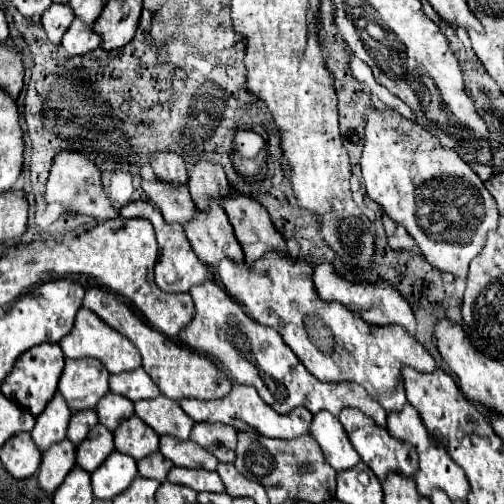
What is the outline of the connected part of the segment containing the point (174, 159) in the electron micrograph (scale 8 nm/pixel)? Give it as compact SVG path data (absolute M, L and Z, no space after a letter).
M157 152L149 158L151 168L161 182L173 182L173 184L185 184L187 182L187 168L179 154L171 152Z

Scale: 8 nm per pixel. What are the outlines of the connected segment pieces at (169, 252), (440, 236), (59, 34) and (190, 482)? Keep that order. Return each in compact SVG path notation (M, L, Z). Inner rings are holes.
M129 202L119 212L121 212L123 218L145 216L155 226L155 234L157 234L157 242L159 242L159 260L155 264L155 284L161 290L165 290L165 292L189 292L191 286L201 284L209 278L207 266L191 250L191 244L187 242L187 236L185 236L183 228L179 228L177 224L163 222L163 216L159 214L159 210L151 202Z
M369 110L361 170L367 196L381 204L385 214L413 236L427 262L437 266L445 274L465 278L469 262L479 254L479 250L483 250L487 232L495 230L497 226L495 200L483 186L481 178L469 168L469 164L463 162L455 150L441 146L439 138L435 138L431 132L427 132L419 124L405 120L395 110Z
M51 4L43 12L43 16L41 16L41 24L43 24L47 36L51 38L51 42L59 44L61 38L63 38L63 34L67 32L69 24L73 22L73 18L75 18L75 14L73 14L73 10L67 4L63 4L63 6Z
M173 466L167 474L167 480L173 484L189 486L197 492L225 492L225 486L217 472L209 472L203 468L179 468Z

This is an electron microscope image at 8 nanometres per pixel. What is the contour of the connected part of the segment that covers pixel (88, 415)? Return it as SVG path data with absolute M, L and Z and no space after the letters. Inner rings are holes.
M81 410L81 412L75 412L71 416L71 422L69 422L69 430L67 430L67 438L73 442L73 444L79 444L83 442L83 438L89 434L89 430L97 424L97 412L95 410Z

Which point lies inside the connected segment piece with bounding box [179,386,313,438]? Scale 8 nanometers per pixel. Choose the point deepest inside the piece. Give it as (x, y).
(242, 404)

